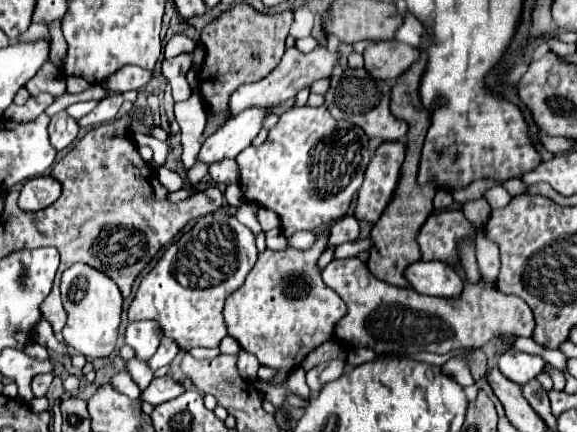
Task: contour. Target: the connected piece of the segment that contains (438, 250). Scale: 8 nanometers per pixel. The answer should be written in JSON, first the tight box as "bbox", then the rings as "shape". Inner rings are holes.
{"bbox":[418,210,472,272],"shape":[[[462,210],[434,212],[418,234],[422,260],[442,260],[462,272],[458,258],[458,240],[472,234],[472,224]]]}

